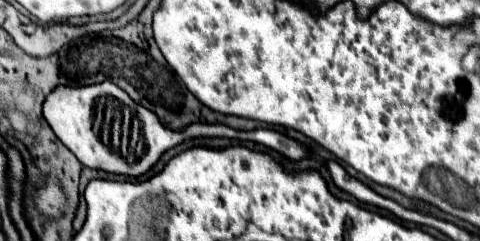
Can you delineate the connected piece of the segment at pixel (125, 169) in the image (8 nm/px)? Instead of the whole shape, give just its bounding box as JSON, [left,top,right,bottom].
[44,81,308,177]

